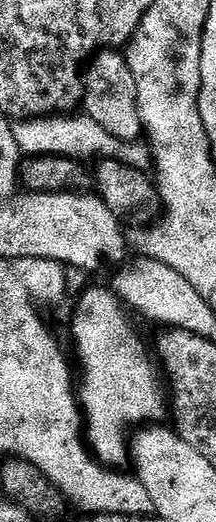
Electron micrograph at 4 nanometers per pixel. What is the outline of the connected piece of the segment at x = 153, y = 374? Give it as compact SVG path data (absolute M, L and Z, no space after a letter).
M92 287L81 297L80 304L72 315L72 339L76 342L76 355L80 358L81 369L84 370L80 375L80 407L84 410L85 421L88 422L88 443L97 455L93 456L103 466L120 469L130 459L130 443L126 435L124 439L124 430L128 426L136 429L141 425L163 424L164 418L167 420L170 415L170 395L149 344L147 347L140 340L139 333L132 328L132 323L128 320L129 312L122 306L121 300L111 290L108 291Z

